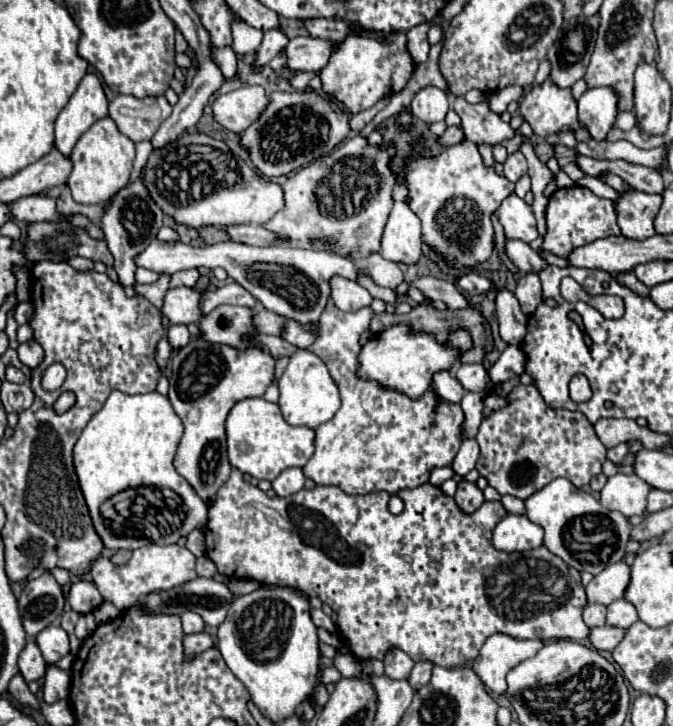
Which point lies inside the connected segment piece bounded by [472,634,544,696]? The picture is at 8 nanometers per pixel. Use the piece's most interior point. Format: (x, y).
(500, 653)

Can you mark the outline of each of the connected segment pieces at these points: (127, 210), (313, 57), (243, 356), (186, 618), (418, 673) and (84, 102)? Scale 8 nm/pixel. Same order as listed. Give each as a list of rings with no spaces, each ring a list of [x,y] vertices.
[[[140,174],[140,178],[136,182],[128,184],[126,188],[120,188],[114,194],[110,206],[102,214],[100,228],[102,228],[102,232],[106,236],[108,250],[114,256],[114,270],[116,270],[118,280],[120,280],[122,286],[132,286],[134,284],[134,270],[136,270],[134,256],[140,254],[156,238],[162,224],[164,224],[164,214],[156,206],[156,202],[150,198],[150,194],[148,194],[148,190],[146,190],[146,186],[142,182],[142,174]]]
[[[298,36],[288,42],[288,46],[284,48],[284,54],[286,54],[288,66],[292,70],[320,72],[326,66],[326,62],[330,60],[334,46],[336,46],[336,42],[332,42],[332,40]]]
[[[192,338],[172,358],[168,398],[174,412],[184,422],[184,436],[174,464],[204,502],[212,502],[218,488],[230,476],[224,432],[226,416],[236,402],[264,396],[274,378],[274,362],[274,356],[262,348],[248,346],[238,350],[226,344],[212,344],[202,338]]]
[[[184,612],[182,616],[182,628],[184,628],[184,634],[198,634],[198,632],[202,632],[204,630],[204,620],[198,616],[198,614],[194,614],[194,612]]]
[[[418,662],[416,666],[414,666],[414,670],[412,670],[412,674],[410,674],[410,678],[408,678],[408,682],[410,682],[410,686],[414,688],[414,690],[420,690],[424,684],[428,684],[430,682],[430,672],[432,672],[432,662]]]
[[[88,72],[56,120],[56,148],[70,156],[78,138],[106,114],[108,100],[102,82],[96,74]]]

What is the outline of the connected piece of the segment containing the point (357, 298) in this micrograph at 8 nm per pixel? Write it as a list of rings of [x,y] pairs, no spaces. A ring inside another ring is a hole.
[[[330,278],[330,296],[340,310],[352,312],[372,304],[372,296],[366,288],[358,286],[354,280],[348,278]]]

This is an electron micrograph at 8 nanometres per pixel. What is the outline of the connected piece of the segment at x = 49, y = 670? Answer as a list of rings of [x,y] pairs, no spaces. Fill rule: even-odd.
[[[54,664],[46,666],[44,676],[44,700],[46,704],[54,704],[70,694],[70,674]]]

